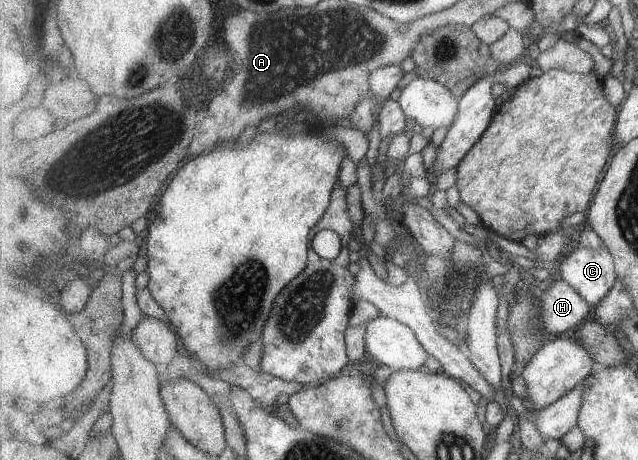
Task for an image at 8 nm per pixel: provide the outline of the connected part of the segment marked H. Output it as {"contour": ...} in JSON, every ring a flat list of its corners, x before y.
{"contour":[[561,278,539,294,542,303,542,326,549,334,559,334,581,326,593,314,593,307,580,292]]}

